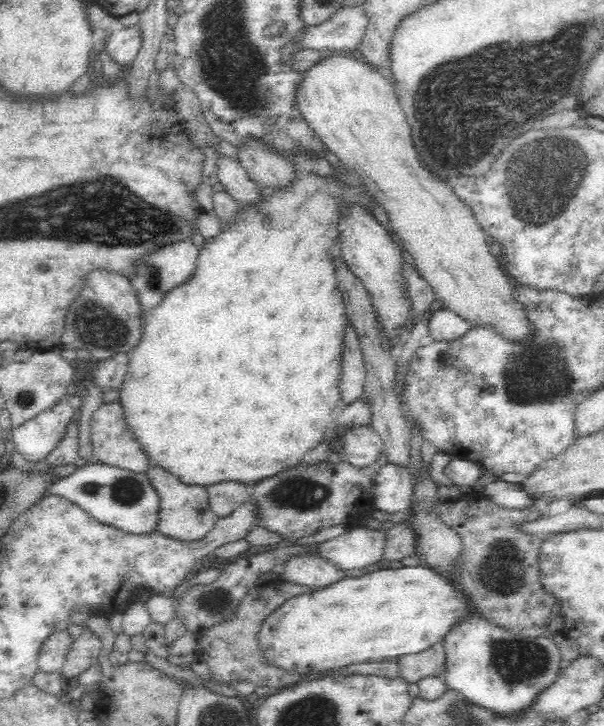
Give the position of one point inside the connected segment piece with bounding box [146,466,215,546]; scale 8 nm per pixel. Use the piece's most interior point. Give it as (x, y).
(186, 517)

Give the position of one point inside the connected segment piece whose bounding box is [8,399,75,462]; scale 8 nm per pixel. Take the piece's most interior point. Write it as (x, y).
(34, 439)

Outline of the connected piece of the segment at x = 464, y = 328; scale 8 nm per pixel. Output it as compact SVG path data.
M447 309L435 312L428 324L430 338L434 338L434 341L439 343L452 342L457 338L462 338L474 327L472 323Z

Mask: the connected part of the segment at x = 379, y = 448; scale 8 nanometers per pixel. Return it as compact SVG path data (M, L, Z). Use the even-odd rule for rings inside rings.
M371 426L353 428L343 438L343 447L339 460L344 460L357 467L374 466L382 456L385 444L378 431Z

